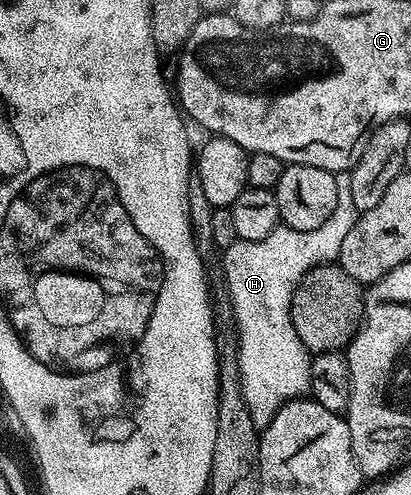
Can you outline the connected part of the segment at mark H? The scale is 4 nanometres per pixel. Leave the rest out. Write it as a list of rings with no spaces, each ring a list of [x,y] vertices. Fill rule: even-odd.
[[[335,173],[338,186],[338,206],[334,214],[318,226],[318,230],[299,232],[287,226],[277,226],[261,240],[236,240],[234,246],[223,249],[224,280],[232,299],[231,315],[240,334],[240,373],[242,394],[250,406],[254,426],[262,430],[288,400],[303,397],[310,386],[310,366],[313,353],[298,338],[290,318],[290,306],[298,282],[311,268],[339,261],[342,241],[356,225],[358,215],[350,194],[350,175]]]

